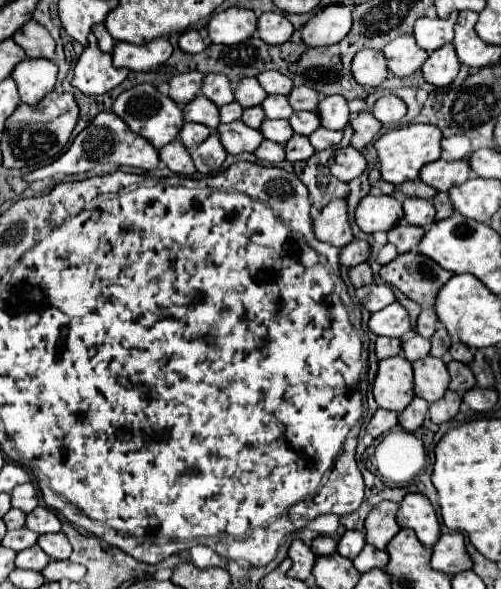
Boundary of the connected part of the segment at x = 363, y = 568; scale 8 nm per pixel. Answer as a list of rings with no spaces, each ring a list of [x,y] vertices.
[[[366,544],[364,546],[364,550],[354,558],[354,566],[356,566],[356,570],[358,572],[368,572],[368,570],[372,570],[372,568],[386,568],[386,564],[388,564],[388,554],[386,552],[382,552],[382,550],[376,550],[374,546],[370,546],[370,544]]]

